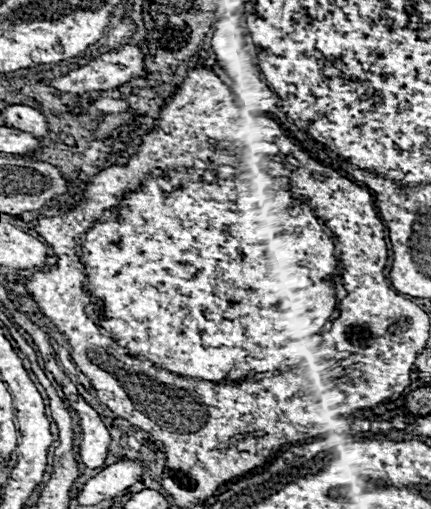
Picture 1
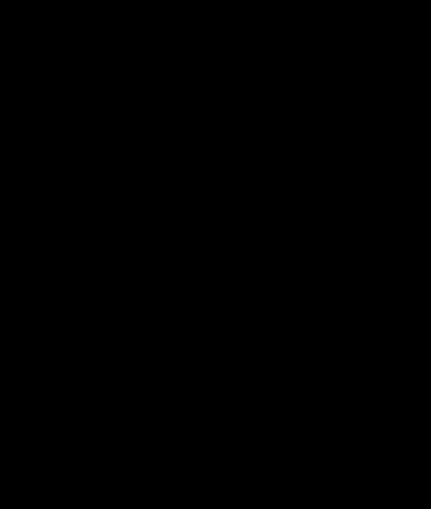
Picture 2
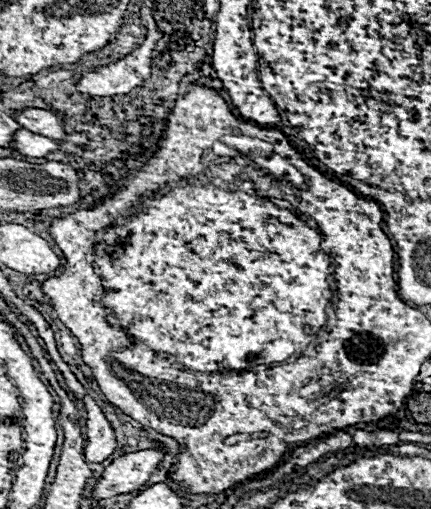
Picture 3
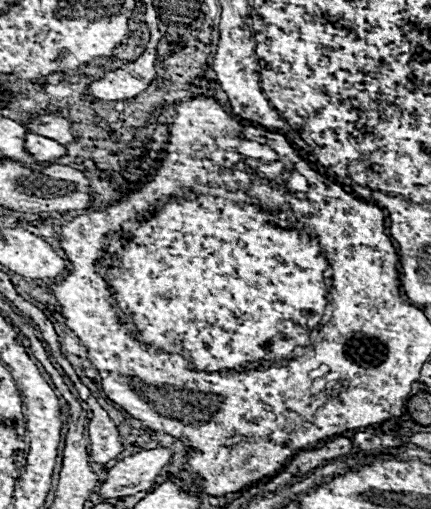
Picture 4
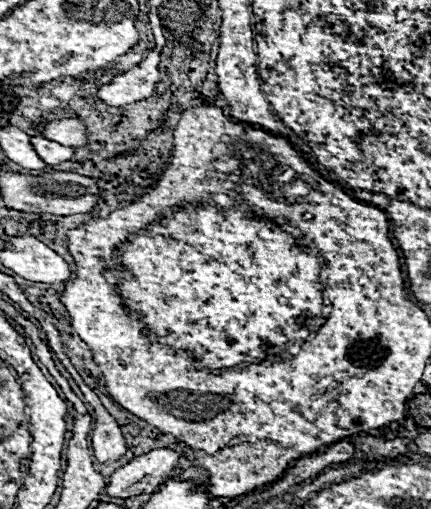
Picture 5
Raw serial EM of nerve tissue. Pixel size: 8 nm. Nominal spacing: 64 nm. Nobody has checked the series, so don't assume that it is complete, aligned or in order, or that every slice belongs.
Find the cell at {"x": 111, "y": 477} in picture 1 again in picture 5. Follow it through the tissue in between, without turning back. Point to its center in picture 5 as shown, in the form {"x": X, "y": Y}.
{"x": 143, "y": 474}

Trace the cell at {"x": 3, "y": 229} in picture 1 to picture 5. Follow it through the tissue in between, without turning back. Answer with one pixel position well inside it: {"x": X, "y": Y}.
{"x": 29, "y": 257}

